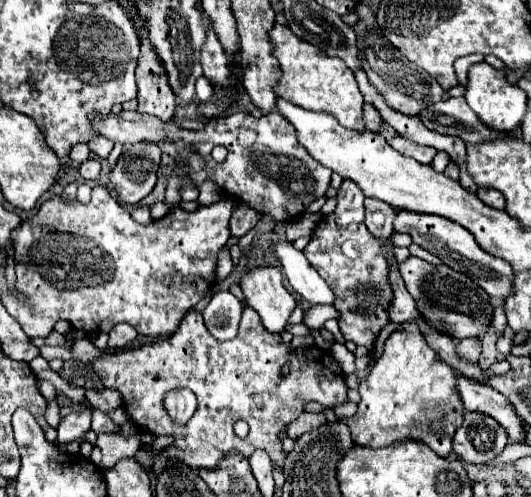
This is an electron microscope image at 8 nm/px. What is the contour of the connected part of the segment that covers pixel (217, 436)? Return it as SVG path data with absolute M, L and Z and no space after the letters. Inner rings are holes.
M253 308L243 310L239 334L229 342L215 340L205 328L201 312L189 310L177 332L163 342L143 344L119 354L103 354L89 364L105 388L121 394L123 408L139 432L153 434L155 430L155 436L173 436L177 448L165 448L163 452L195 468L217 466L229 450L239 450L243 456L265 450L273 466L283 470L287 454L281 448L279 434L299 418L305 402L315 400L327 408L347 402L345 374L333 354L319 346L293 350L291 344L283 344L281 334L265 330ZM285 364L289 364L291 372L283 378L279 370ZM177 386L185 386L197 396L197 410L187 426L173 424L163 408L163 396ZM237 420L249 424L247 438L233 434Z

